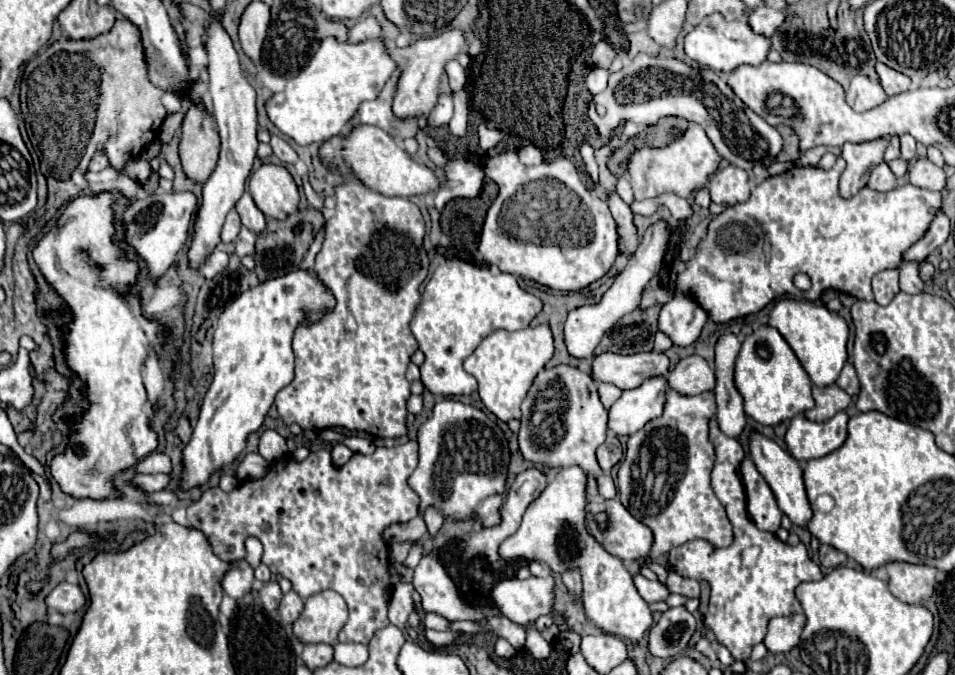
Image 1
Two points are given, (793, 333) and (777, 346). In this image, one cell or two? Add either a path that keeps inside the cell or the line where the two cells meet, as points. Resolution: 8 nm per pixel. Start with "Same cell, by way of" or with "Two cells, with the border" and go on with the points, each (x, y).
Two cells, with the border (767, 325), (776, 328), (784, 337), (784, 340), (788, 342), (794, 354), (802, 363), (804, 370), (812, 379), (813, 385)

